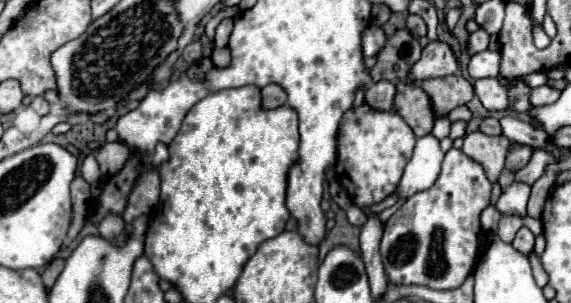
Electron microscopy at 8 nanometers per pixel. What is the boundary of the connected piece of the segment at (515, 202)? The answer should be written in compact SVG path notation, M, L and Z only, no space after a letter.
M512 183L504 193L501 193L495 203L496 209L504 215L526 215L526 201L530 195L530 185L526 183Z

